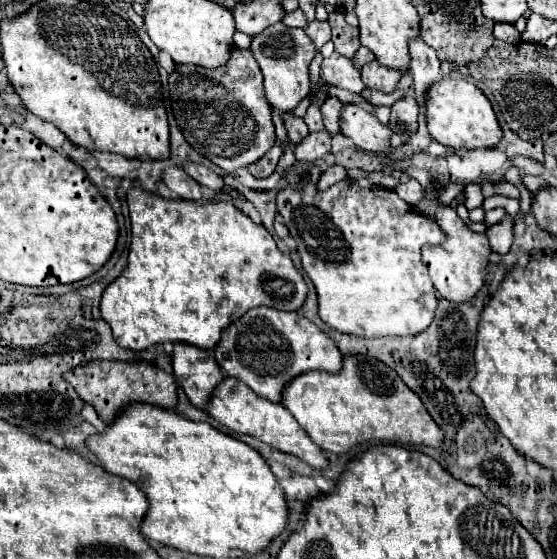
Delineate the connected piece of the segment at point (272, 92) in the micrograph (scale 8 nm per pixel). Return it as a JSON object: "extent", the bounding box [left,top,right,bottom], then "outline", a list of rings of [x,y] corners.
{"extent":[251,22,315,112],"outline":[[[281,22],[269,26],[253,38],[251,52],[265,78],[265,96],[269,104],[279,112],[293,112],[295,106],[309,94],[309,62],[315,56],[315,46],[303,28],[289,28]]]}

